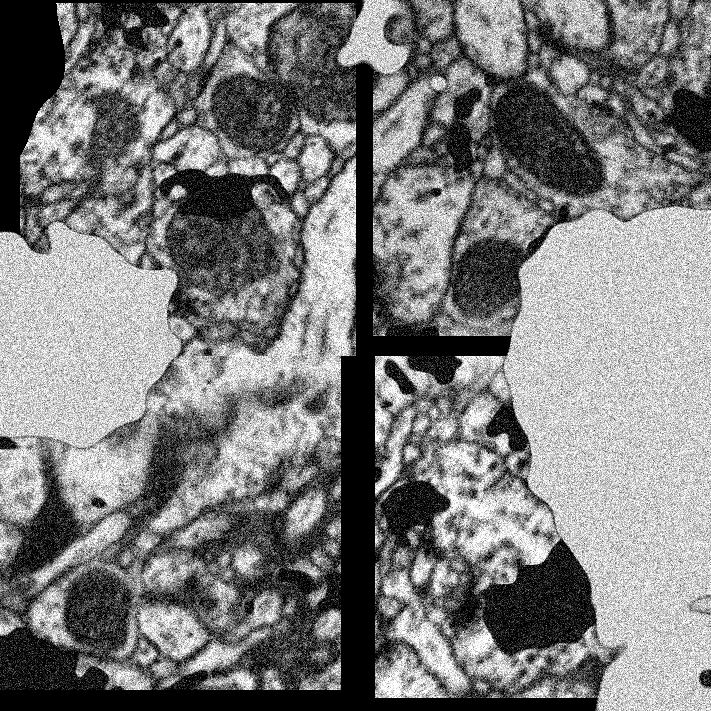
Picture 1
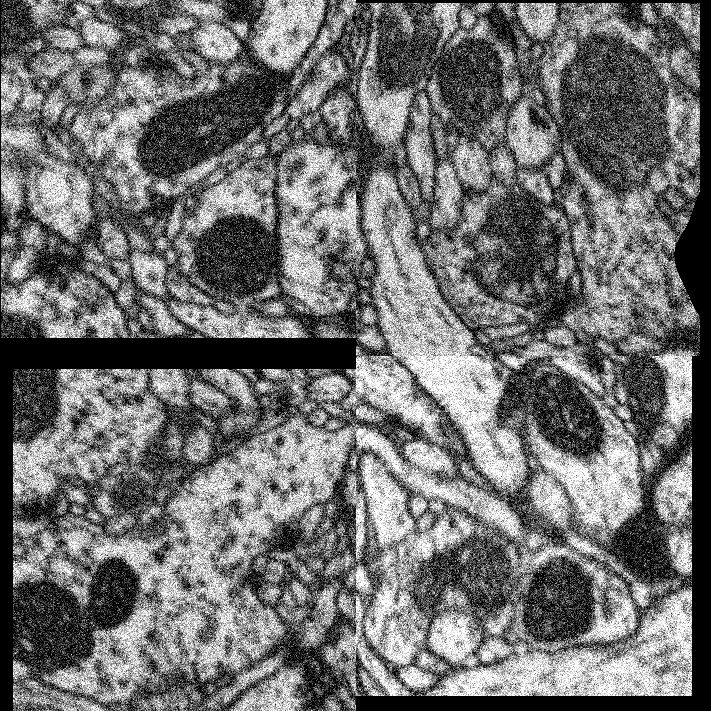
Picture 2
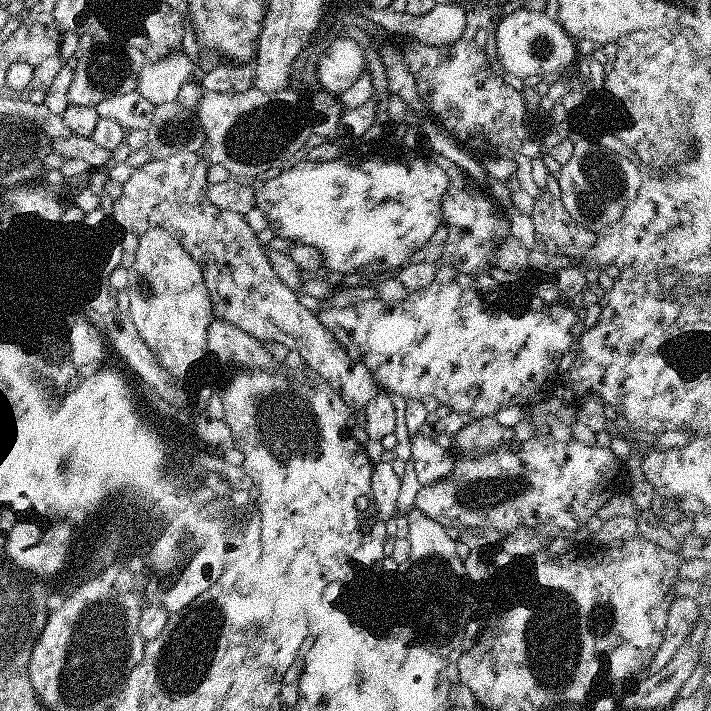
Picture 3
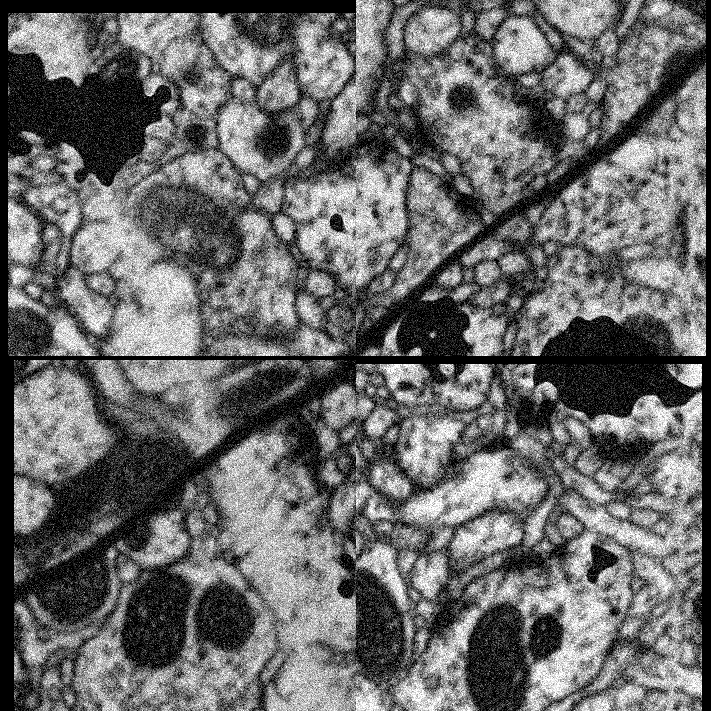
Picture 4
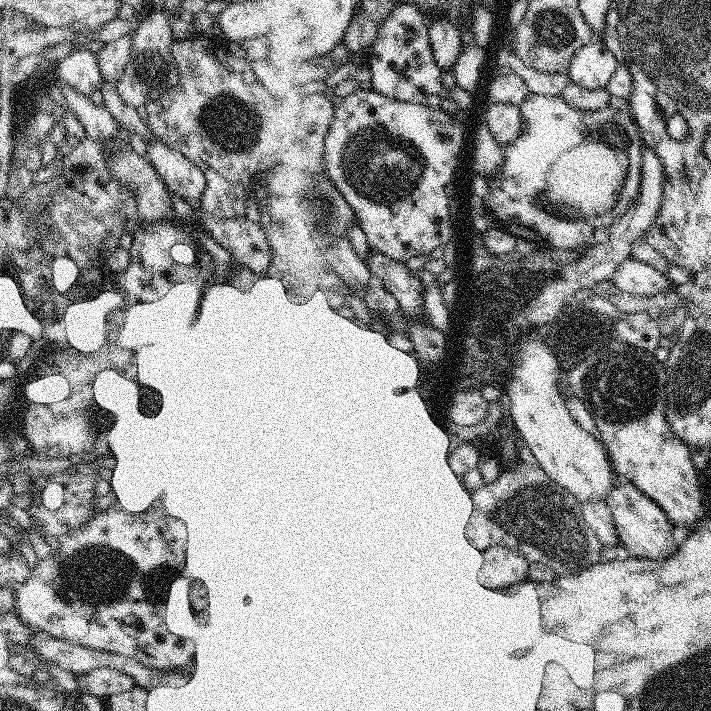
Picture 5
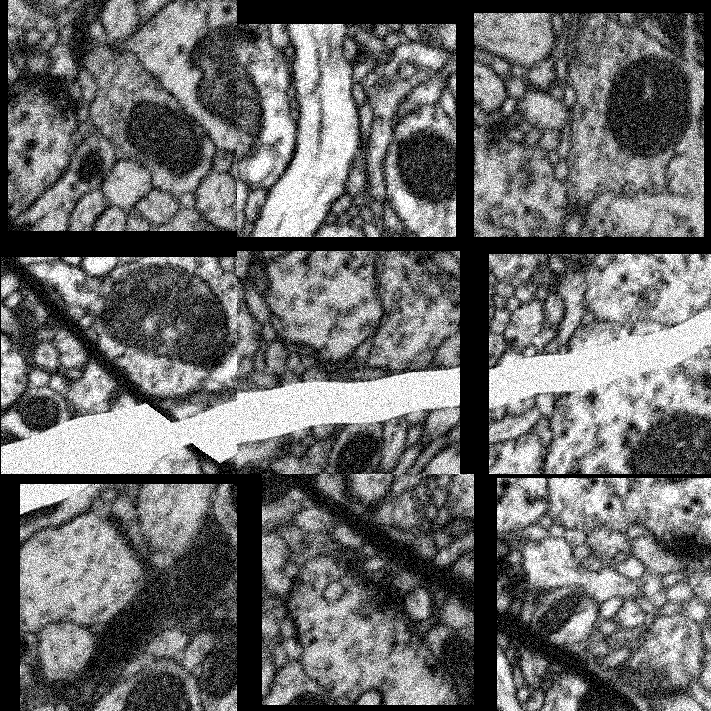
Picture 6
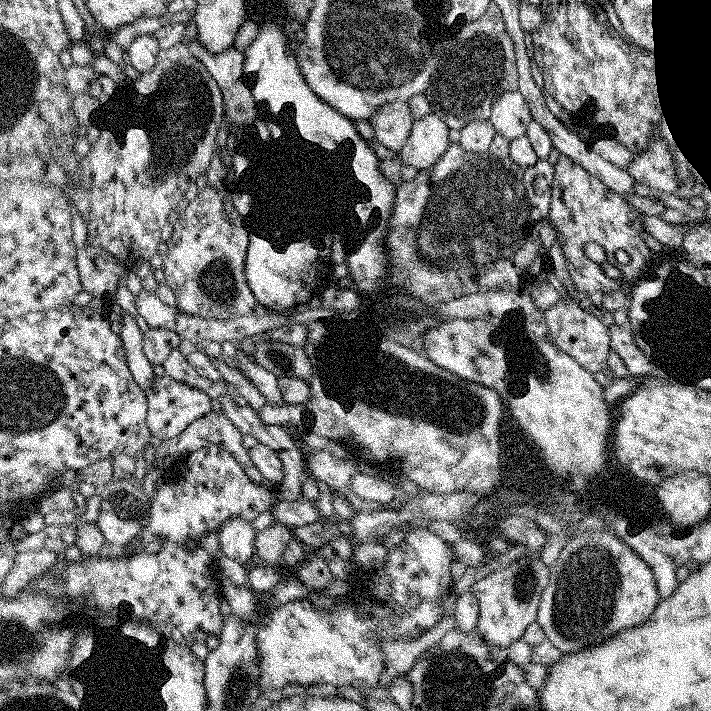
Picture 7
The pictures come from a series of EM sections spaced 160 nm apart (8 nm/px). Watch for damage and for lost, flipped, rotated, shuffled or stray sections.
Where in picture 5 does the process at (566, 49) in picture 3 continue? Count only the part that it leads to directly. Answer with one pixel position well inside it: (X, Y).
(248, 21)

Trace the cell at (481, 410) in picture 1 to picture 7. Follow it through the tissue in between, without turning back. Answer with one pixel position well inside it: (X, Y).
(213, 429)

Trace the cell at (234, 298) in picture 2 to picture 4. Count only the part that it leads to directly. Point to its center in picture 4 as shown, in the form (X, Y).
(443, 245)

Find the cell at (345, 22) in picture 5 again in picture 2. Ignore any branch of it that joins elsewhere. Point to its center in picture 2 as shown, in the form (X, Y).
(297, 3)

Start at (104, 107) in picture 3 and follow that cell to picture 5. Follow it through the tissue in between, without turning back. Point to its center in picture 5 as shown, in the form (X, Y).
(512, 88)

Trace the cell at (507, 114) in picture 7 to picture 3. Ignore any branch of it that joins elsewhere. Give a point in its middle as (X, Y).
(156, 83)

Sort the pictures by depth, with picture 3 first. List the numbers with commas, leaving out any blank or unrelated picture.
3, 4, 6, 7, 1, 2, 5

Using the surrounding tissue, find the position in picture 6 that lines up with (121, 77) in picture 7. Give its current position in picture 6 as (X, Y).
(501, 121)

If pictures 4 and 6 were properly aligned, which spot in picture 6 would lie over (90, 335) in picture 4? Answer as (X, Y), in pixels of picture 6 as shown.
(109, 404)

